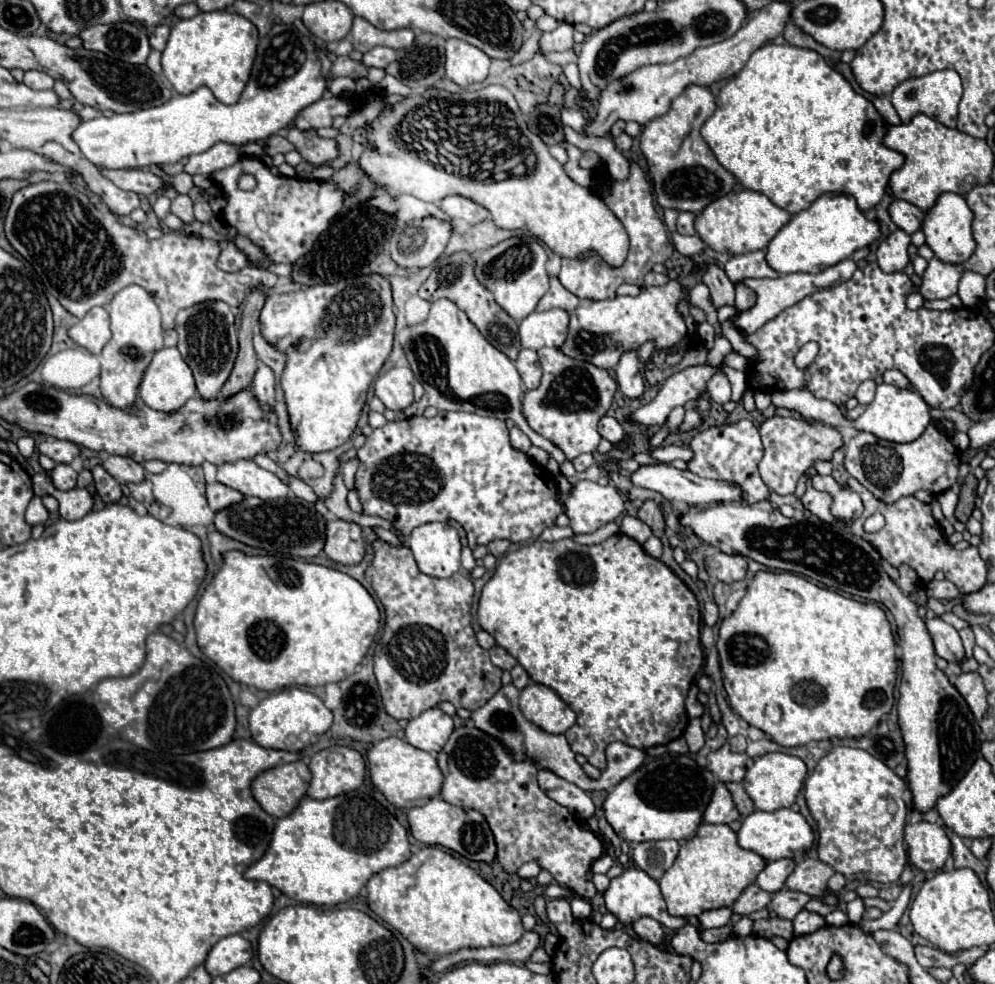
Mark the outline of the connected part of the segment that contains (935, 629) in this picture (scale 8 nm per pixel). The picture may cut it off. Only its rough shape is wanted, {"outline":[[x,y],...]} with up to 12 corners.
{"outline":[[941,618],[925,620],[937,656],[963,662],[961,638]]}

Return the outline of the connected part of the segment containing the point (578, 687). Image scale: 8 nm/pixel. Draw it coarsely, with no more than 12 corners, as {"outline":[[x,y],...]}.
{"outline":[[625,534],[501,558],[477,622],[575,710],[669,744],[699,604]]}

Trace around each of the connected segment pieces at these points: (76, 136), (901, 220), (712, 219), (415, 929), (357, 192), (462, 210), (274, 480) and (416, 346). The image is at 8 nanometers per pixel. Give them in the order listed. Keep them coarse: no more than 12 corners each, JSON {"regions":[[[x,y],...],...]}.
{"regions":[[[275,24],[237,104],[209,88],[81,122],[109,170],[259,142],[325,94],[315,42]],[[895,200],[889,206],[893,222],[913,234],[925,212],[911,202]],[[739,190],[711,202],[695,228],[727,254],[765,250],[791,214]],[[425,846],[367,882],[419,952],[513,944],[521,916]],[[357,162],[331,182],[343,208],[293,264],[301,286],[365,274],[395,220],[365,202]],[[447,196],[441,210],[453,220],[479,224],[489,212],[465,196]],[[253,460],[219,466],[217,482],[275,500],[289,486]],[[451,300],[411,326],[405,354],[427,406],[523,418],[515,364]]]}

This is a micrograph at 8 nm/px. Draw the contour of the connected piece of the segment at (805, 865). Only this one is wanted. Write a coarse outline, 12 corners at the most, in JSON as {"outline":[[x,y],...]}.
{"outline":[[821,860],[797,862],[789,890],[821,898],[835,870]]}

